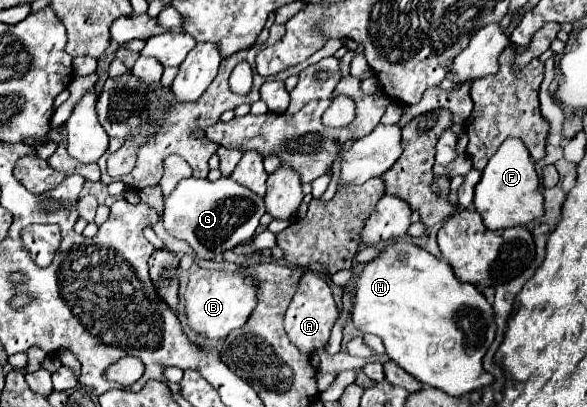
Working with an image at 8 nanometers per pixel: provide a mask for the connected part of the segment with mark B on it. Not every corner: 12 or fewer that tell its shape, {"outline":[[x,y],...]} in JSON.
{"outline":[[197,270],[189,328],[209,340],[241,328],[257,304],[243,274]]}

